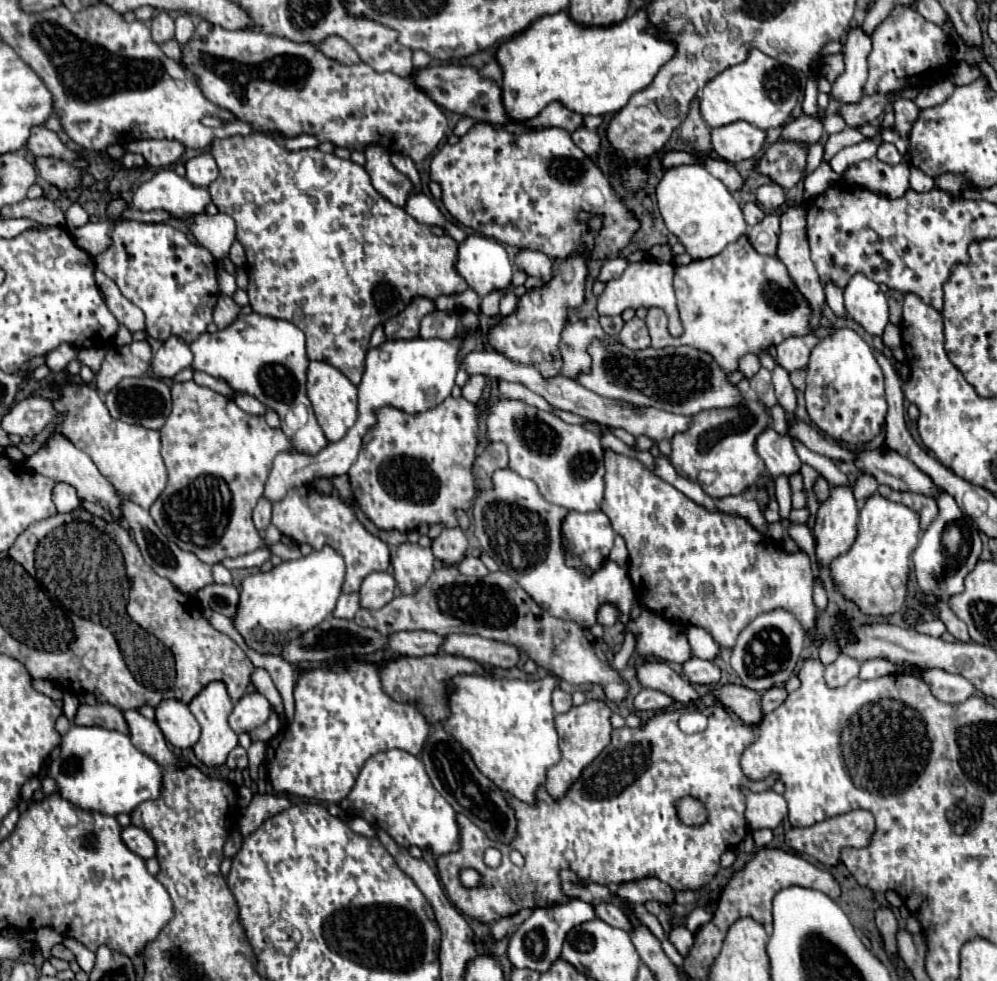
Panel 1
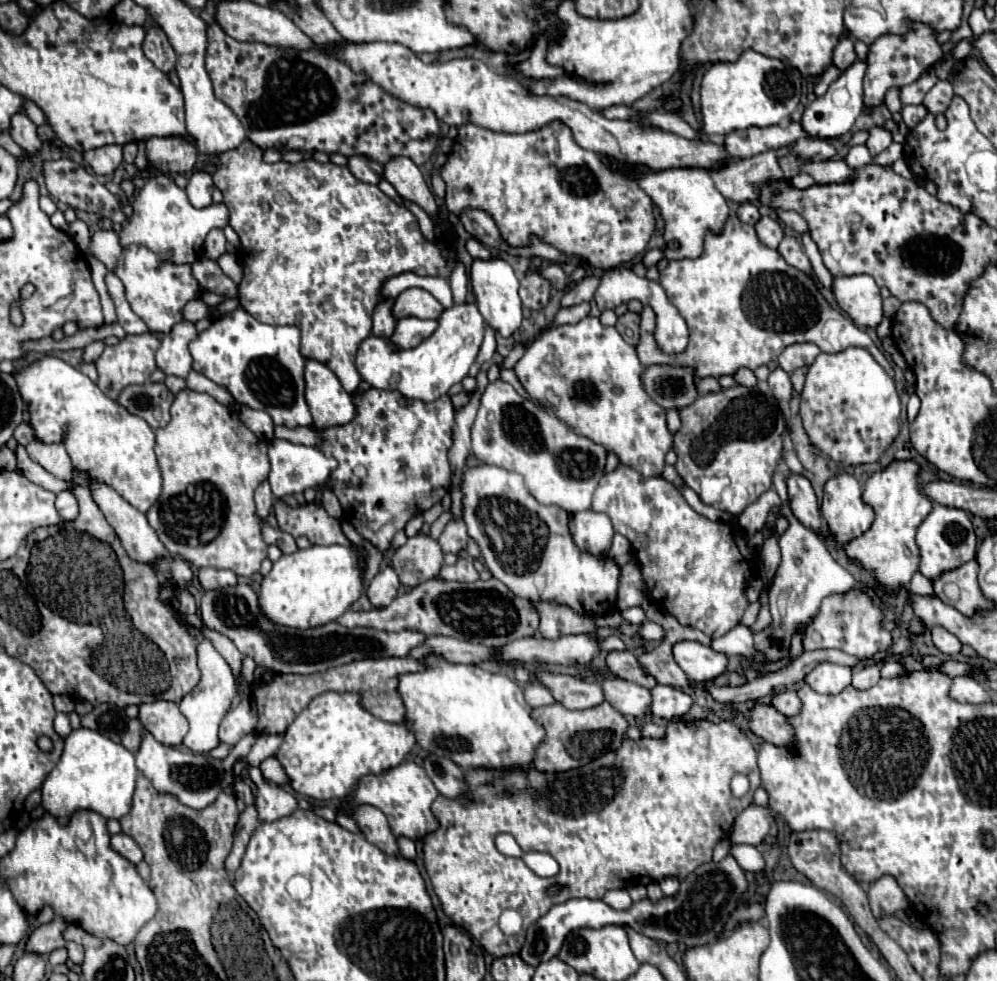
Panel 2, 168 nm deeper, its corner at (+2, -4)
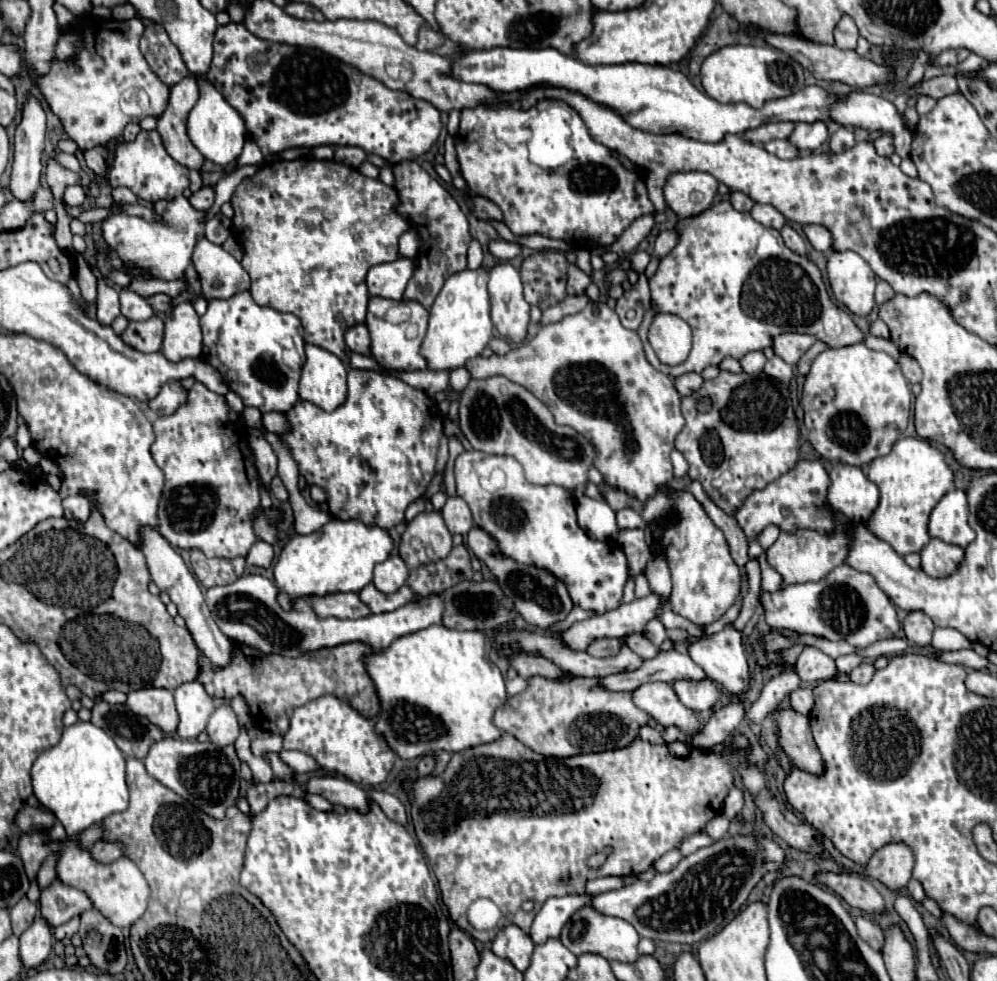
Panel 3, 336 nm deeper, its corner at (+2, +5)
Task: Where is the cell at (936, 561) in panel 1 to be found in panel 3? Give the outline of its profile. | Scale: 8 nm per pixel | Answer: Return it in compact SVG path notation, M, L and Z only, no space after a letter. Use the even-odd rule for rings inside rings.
M953 489L941 497L929 517L929 535L959 547L967 547L975 539L975 531L969 527L965 491Z

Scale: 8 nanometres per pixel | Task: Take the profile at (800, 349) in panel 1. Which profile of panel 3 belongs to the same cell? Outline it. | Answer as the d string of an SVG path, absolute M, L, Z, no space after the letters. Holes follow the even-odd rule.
M783 333L773 339L773 351L777 357L781 357L785 363L795 365L799 357L817 341L813 335L801 335L801 333Z

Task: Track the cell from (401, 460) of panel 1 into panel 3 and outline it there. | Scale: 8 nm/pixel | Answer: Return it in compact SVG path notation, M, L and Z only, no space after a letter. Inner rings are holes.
M349 369L349 393L347 393L347 401L337 407L335 411L331 413L325 413L323 409L319 409L317 405L309 403L309 401L299 401L293 409L287 411L287 417L289 417L289 423L293 425L293 429L283 435L283 441L289 445L295 461L299 463L299 471L301 475L307 479L309 485L319 485L327 491L327 503L329 503L329 509L331 509L331 515L341 519L341 521L361 521L365 525L375 525L375 527L381 527L385 531L391 531L395 525L399 525L403 521L403 515L405 515L405 509L419 497L425 495L433 475L435 475L435 465L437 465L437 449L439 449L439 441L441 441L441 435L443 435L443 415L441 411L437 409L435 413L435 401L421 389L415 389L407 383L403 383L401 379L395 379L395 377L389 377L389 375L379 375L375 371L363 371L363 369Z

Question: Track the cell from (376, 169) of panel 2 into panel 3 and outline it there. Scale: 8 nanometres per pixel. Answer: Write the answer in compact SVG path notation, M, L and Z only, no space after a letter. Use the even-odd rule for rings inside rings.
M337 147L333 159L345 161L357 169L357 167L361 167L361 163L367 161L367 153L363 149L357 149L357 147Z

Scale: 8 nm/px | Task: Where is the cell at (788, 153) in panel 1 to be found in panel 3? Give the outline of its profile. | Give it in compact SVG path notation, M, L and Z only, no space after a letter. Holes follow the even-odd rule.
M839 127L831 137L829 137L829 151L831 153L843 153L855 145L853 133L847 127Z

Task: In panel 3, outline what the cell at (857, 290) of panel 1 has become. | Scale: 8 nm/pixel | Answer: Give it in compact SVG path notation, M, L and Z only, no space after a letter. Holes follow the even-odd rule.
M853 251L831 253L827 261L831 291L855 315L869 315L875 307L875 273Z

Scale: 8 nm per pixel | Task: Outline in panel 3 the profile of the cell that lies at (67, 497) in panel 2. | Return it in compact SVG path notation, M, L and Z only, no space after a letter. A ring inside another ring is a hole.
M71 495L71 497L63 497L63 509L65 509L65 517L75 519L75 521L85 521L89 517L89 501L83 495Z

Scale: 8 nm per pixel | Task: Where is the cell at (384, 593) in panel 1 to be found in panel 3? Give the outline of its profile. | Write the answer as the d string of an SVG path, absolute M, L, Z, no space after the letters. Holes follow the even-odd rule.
M389 555L387 561L377 565L373 583L381 593L395 593L401 585L405 585L407 575L409 575L409 569L401 561L401 557L399 555Z

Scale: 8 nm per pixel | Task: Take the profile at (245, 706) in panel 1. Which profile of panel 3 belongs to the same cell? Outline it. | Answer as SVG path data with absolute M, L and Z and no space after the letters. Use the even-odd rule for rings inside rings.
M231 705L217 707L213 717L209 719L207 733L209 733L209 739L217 745L235 743L235 739L239 737L239 721L237 721L237 715L231 709Z

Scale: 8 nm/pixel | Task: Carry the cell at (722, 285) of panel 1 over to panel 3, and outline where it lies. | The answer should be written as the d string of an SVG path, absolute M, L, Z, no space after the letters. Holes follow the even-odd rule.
M719 201L713 207L709 207L705 213L681 221L681 241L669 255L661 259L655 275L649 279L649 287L651 287L651 301L661 303L659 305L661 311L675 313L691 325L693 349L687 361L683 361L681 365L675 365L675 367L663 365L647 341L647 331L653 321L653 307L651 307L651 311L645 315L639 327L639 337L643 341L647 361L657 371L673 375L673 377L691 373L691 371L701 373L709 365L719 365L725 357L741 359L751 351L763 351L765 347L773 345L773 337L777 337L779 333L787 333L787 331L815 335L819 341L823 341L829 347L845 347L845 345L861 343L865 339L865 333L853 323L847 311L837 309L835 303L829 299L827 287L823 283L823 277L817 265L809 261L807 257L801 257L793 253L791 249L787 249L777 231L771 229L771 235L777 239L779 249L775 251L779 253L765 253L769 257L759 257L757 253L759 239L765 231L767 227L757 223L749 213L735 211L729 201Z

